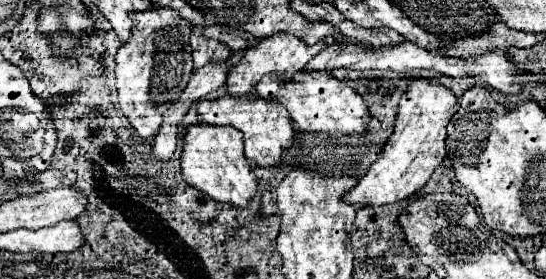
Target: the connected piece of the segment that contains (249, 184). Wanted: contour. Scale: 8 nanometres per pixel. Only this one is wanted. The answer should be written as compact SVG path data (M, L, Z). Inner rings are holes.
M204 123L190 125L186 131L180 161L186 183L204 191L218 203L226 203L234 209L244 209L258 191L258 179L244 157L244 135L234 127L210 127Z

